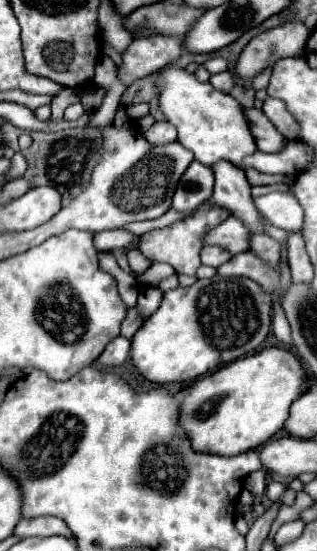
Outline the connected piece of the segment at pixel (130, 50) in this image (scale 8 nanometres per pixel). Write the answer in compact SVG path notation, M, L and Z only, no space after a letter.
M140 36L130 42L122 52L122 64L118 66L118 80L124 86L164 68L168 62L184 52L180 38L172 36Z

